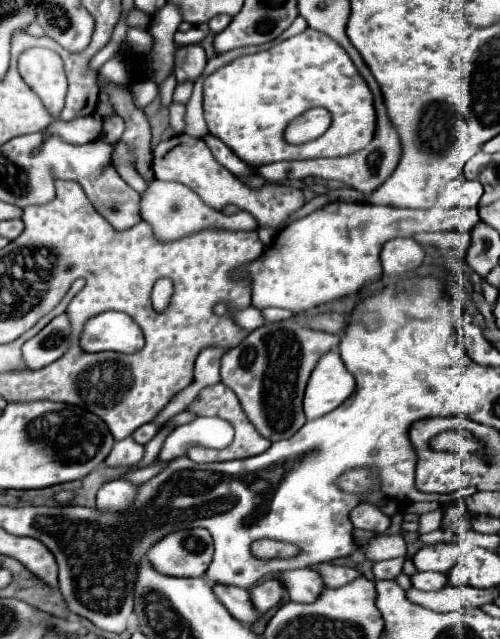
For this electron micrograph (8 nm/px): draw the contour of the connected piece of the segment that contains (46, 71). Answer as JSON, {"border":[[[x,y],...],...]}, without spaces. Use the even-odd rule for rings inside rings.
{"border":[[[28,49],[20,55],[18,71],[24,83],[42,99],[50,115],[60,115],[66,97],[62,59],[50,49]]]}

